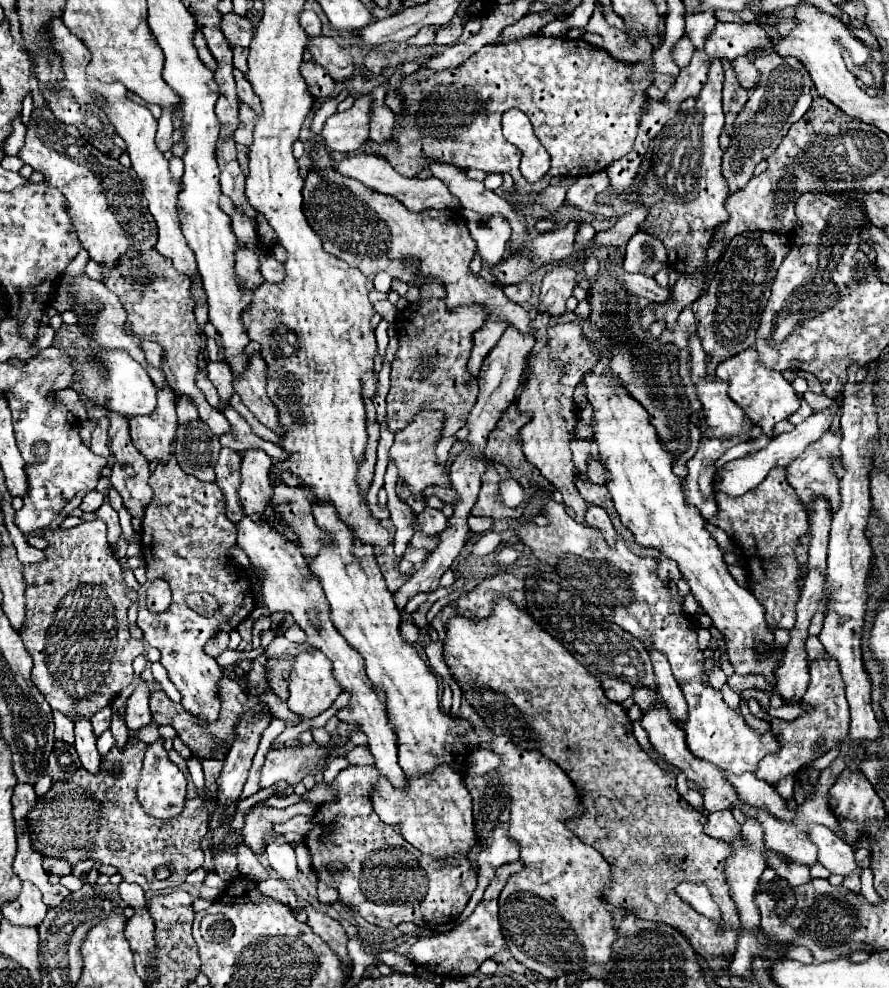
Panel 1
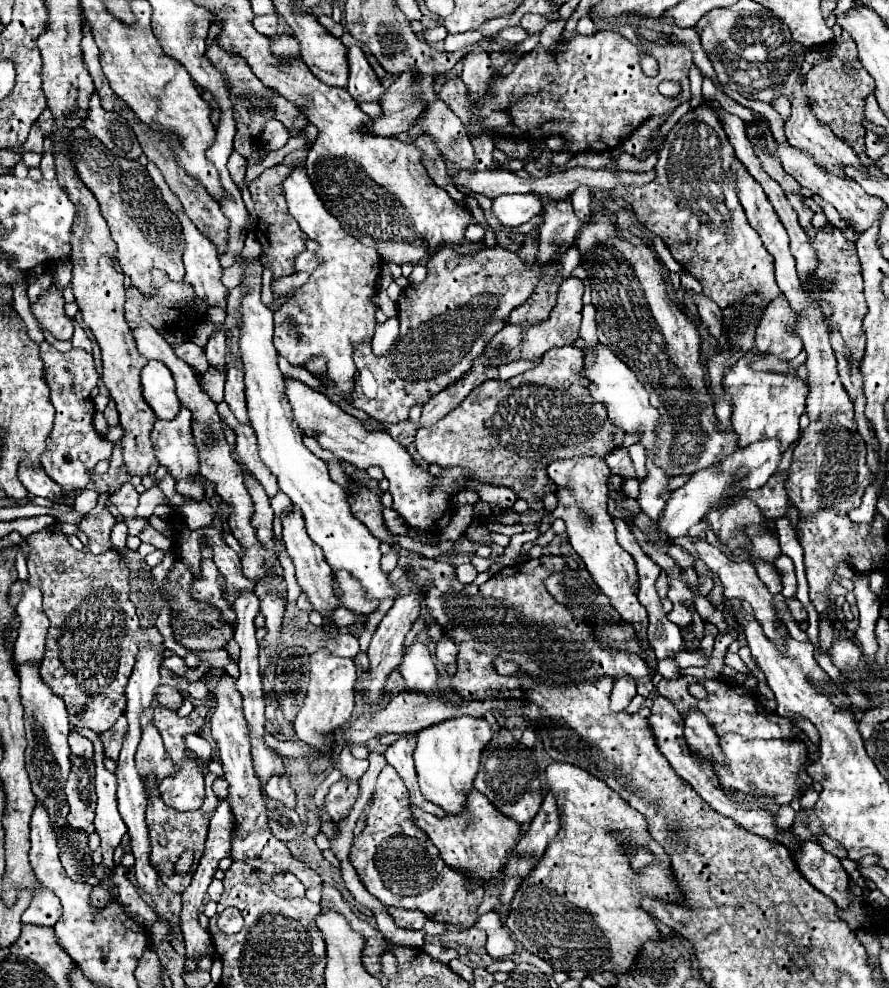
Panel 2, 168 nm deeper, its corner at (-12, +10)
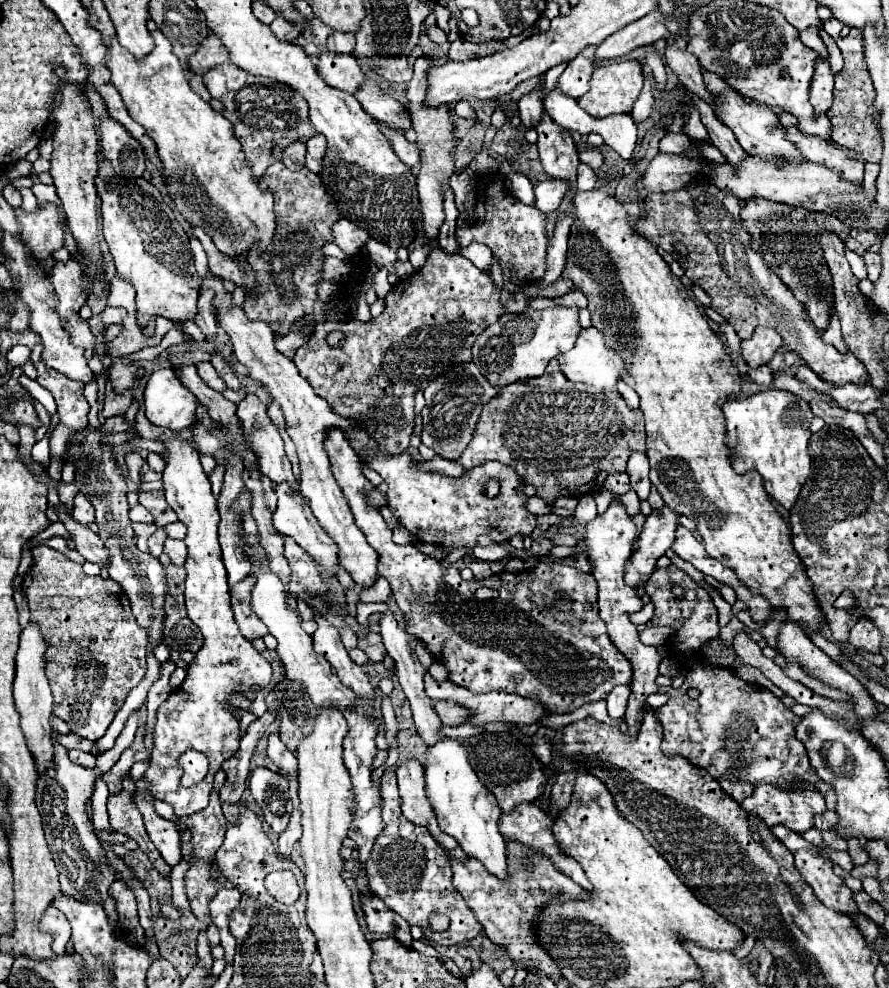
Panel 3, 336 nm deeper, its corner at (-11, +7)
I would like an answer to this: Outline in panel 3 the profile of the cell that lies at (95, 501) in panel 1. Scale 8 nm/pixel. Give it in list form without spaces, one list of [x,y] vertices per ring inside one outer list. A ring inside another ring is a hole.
[[[77,495],[75,497],[75,507],[73,507],[73,517],[77,517],[77,521],[81,521],[83,525],[89,525],[95,515],[93,515],[93,505],[85,495]]]

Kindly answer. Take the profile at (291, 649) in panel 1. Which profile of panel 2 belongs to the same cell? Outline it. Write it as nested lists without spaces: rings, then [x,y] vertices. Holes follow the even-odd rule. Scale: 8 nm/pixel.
[[[338,634],[338,638],[328,638],[328,646],[330,646],[330,652],[334,656],[348,656],[348,658],[354,658],[358,652],[360,652],[360,646],[358,646],[358,638],[354,638],[352,634]]]

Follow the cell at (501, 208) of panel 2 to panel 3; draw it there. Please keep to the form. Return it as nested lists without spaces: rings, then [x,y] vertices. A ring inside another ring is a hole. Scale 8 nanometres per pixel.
[[[543,181],[535,187],[533,207],[541,213],[553,213],[561,203],[561,193],[565,193],[565,181]]]

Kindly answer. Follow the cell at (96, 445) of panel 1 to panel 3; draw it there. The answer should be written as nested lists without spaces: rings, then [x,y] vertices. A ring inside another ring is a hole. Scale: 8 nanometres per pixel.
[[[107,393],[105,395],[105,401],[103,401],[103,411],[101,411],[101,415],[103,417],[117,417],[117,415],[125,415],[125,411],[129,409],[129,405],[131,405],[133,401],[131,401],[131,397],[125,397],[125,393],[123,395],[117,395],[117,393]]]

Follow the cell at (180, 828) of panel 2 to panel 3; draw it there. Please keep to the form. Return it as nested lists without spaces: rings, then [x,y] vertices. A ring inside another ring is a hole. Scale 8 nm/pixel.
[[[219,769],[215,773],[215,781],[213,781],[213,791],[211,791],[211,801],[207,805],[207,809],[199,811],[199,813],[193,813],[189,817],[177,817],[175,819],[175,825],[179,829],[189,829],[191,833],[191,847],[193,847],[193,853],[189,857],[189,871],[185,875],[185,889],[187,889],[187,897],[189,897],[189,903],[191,903],[191,913],[205,921],[205,923],[211,923],[209,919],[209,899],[215,895],[217,887],[209,881],[209,869],[211,869],[211,863],[213,863],[213,853],[215,849],[221,847],[221,841],[223,841],[223,835],[225,835],[225,815],[221,811],[221,803],[219,803],[219,789],[223,787],[225,783],[225,773]]]

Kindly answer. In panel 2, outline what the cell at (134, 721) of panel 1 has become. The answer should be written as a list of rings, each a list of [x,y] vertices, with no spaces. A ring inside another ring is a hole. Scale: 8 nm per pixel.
[[[148,722],[148,726],[142,732],[142,740],[136,750],[136,766],[144,784],[148,776],[154,776],[158,784],[162,782],[162,778],[174,774],[174,762],[170,762],[170,754],[166,754],[154,722]]]

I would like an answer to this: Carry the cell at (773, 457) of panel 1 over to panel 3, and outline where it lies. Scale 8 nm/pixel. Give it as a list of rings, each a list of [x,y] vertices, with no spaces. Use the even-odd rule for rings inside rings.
[[[663,505],[655,509],[637,537],[637,549],[631,555],[629,565],[625,567],[625,583],[639,587],[641,581],[647,581],[655,571],[655,561],[665,555],[665,551],[675,541],[675,531],[679,527],[679,513]]]

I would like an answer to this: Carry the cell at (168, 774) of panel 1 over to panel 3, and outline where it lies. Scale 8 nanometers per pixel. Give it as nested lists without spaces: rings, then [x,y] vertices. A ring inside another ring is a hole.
[[[179,437],[163,441],[165,445],[165,469],[163,469],[163,489],[165,489],[165,499],[171,505],[171,509],[177,513],[179,521],[183,521],[187,525],[187,537],[185,537],[185,545],[187,545],[187,561],[185,561],[185,569],[187,569],[187,579],[185,579],[185,605],[187,605],[187,615],[189,619],[195,623],[203,637],[205,643],[201,647],[201,651],[195,655],[193,663],[187,669],[187,679],[185,683],[175,691],[175,695],[169,695],[165,703],[161,703],[159,711],[157,711],[157,725],[155,725],[155,735],[153,735],[153,749],[151,752],[151,761],[149,769],[145,771],[145,777],[149,779],[149,785],[153,789],[153,795],[159,801],[169,803],[175,809],[175,815],[191,815],[197,813],[201,809],[207,807],[209,803],[209,793],[211,793],[211,785],[213,785],[213,775],[215,771],[221,767],[221,763],[225,759],[229,759],[239,745],[241,739],[241,731],[239,731],[239,723],[237,719],[231,715],[227,705],[227,695],[229,693],[239,693],[239,687],[251,689],[251,685],[259,685],[259,687],[267,687],[271,681],[271,665],[253,649],[253,645],[249,641],[245,641],[245,637],[241,635],[241,631],[237,629],[235,617],[233,617],[233,609],[231,609],[231,595],[227,589],[227,573],[223,567],[223,559],[221,559],[221,549],[219,549],[219,541],[217,541],[217,523],[219,523],[219,513],[217,513],[217,499],[211,493],[211,483],[201,467],[199,461],[199,453],[197,449],[189,443],[183,441]],[[187,749],[195,749],[195,751],[207,751],[207,759],[209,759],[209,773],[205,777],[205,781],[193,785],[193,787],[181,787],[179,779],[181,779],[181,767],[177,762],[180,756]]]

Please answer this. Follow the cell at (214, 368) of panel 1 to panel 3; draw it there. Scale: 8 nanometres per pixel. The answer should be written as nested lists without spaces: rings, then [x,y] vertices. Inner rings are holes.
[[[247,393],[237,405],[237,417],[243,423],[243,433],[251,445],[251,451],[257,455],[259,471],[275,483],[289,481],[289,485],[293,485],[295,475],[283,451],[283,439],[273,421],[267,417],[267,405]]]

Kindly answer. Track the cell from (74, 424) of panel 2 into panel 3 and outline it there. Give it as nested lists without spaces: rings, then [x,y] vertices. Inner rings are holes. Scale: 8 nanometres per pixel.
[[[43,359],[35,363],[35,369],[37,369],[37,383],[43,385],[47,391],[51,391],[57,403],[59,425],[55,427],[51,435],[49,453],[51,457],[63,459],[63,455],[67,453],[67,443],[71,435],[87,427],[89,403],[83,397],[83,383],[57,373],[55,369],[47,367]]]

